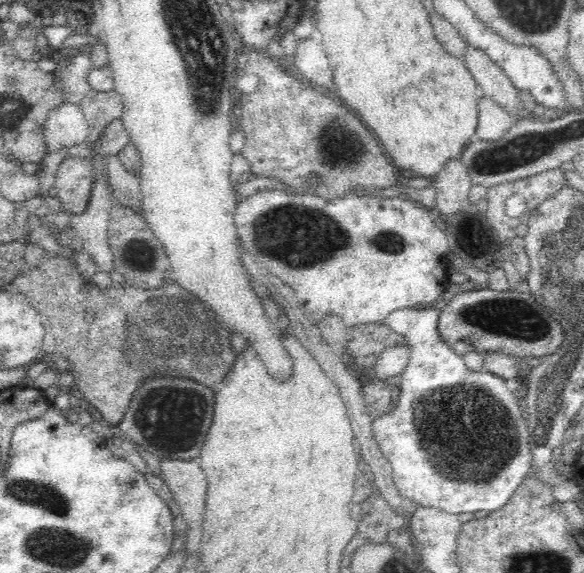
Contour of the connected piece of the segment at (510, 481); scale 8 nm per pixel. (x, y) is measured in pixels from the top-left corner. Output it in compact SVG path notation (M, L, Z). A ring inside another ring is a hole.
M411 307L401 308L401 310L393 310L387 318L385 323L389 328L392 328L397 334L402 334L408 344L410 350L410 359L405 370L401 373L401 384L399 384L400 394L399 401L395 404L393 410L387 411L377 418L372 419L372 433L373 438L377 441L382 454L389 460L392 466L392 479L399 494L406 502L413 500L417 502L418 506L426 506L445 512L447 514L460 515L467 514L467 512L493 512L503 508L511 500L515 490L519 486L523 486L523 482L531 469L531 460L533 460L533 453L531 453L530 445L530 430L528 429L528 420L524 416L523 404L521 398L517 398L517 393L513 392L507 387L507 382L503 378L498 378L493 373L487 371L472 371L465 364L464 357L457 354L451 346L447 345L437 331L437 324L439 322L439 314L441 310L431 309L430 307Z

